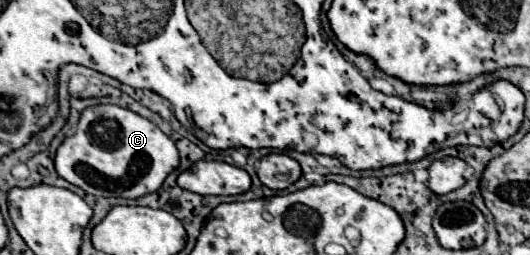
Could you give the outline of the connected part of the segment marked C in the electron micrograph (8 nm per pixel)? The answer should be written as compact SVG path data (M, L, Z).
M117 105L87 107L81 113L75 135L67 137L55 155L57 173L95 197L139 199L157 191L177 167L179 153L175 143L149 119Z

